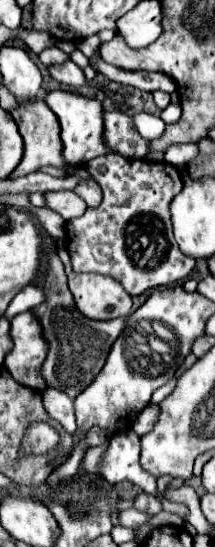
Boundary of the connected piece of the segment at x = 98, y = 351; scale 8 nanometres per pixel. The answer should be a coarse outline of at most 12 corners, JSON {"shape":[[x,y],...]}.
{"shape":[[49,250],[31,308],[49,346],[41,376],[75,400],[101,372],[127,318],[79,314]]}

